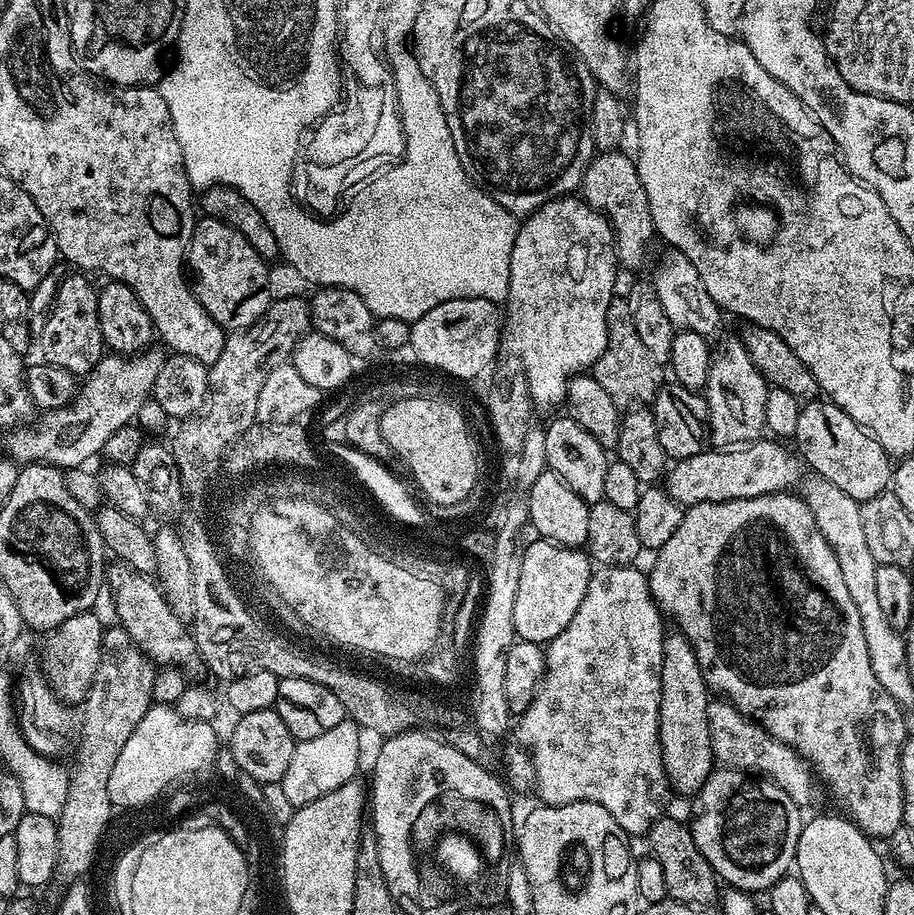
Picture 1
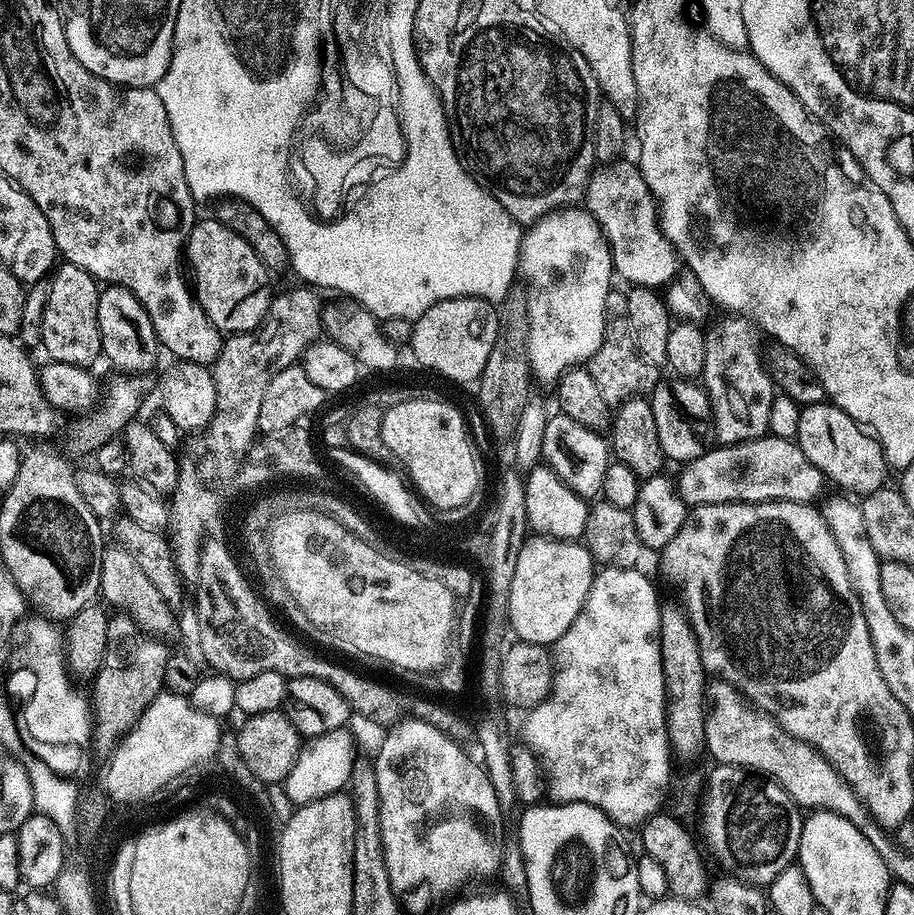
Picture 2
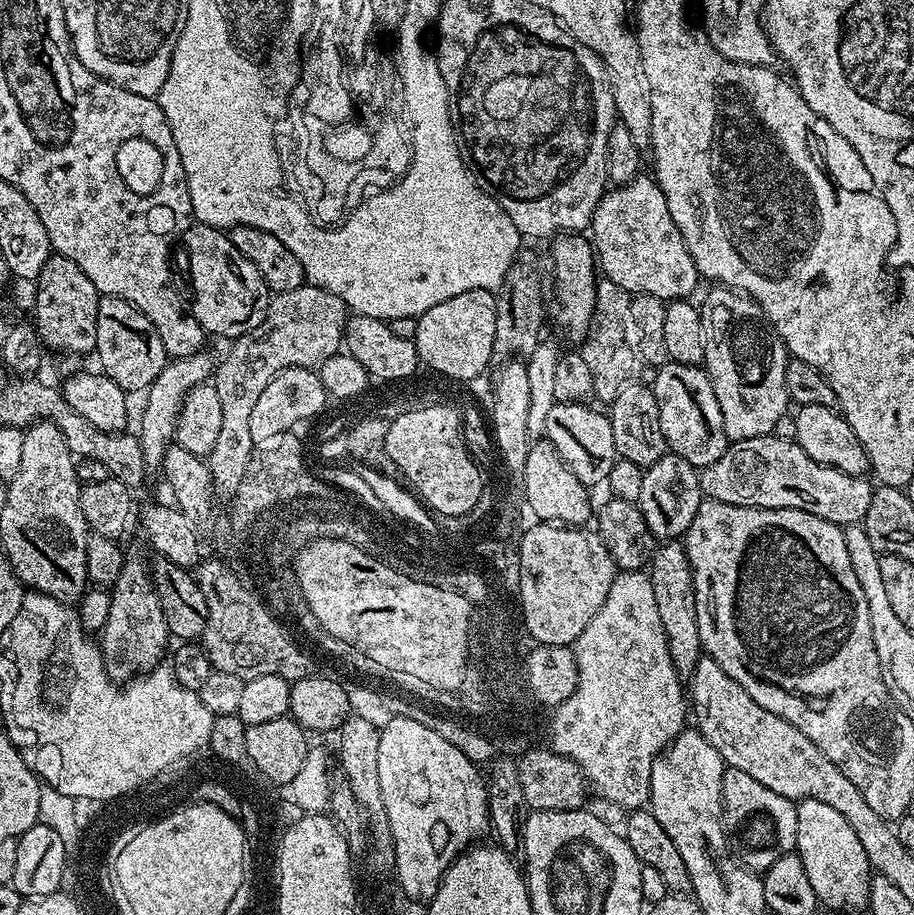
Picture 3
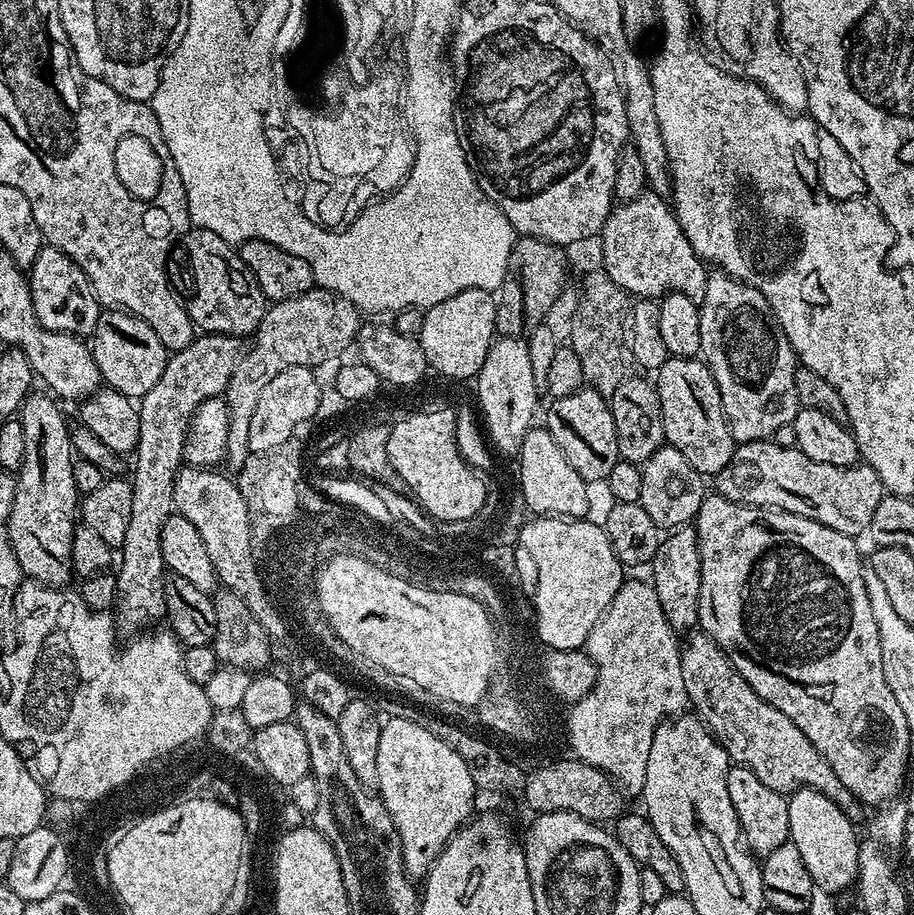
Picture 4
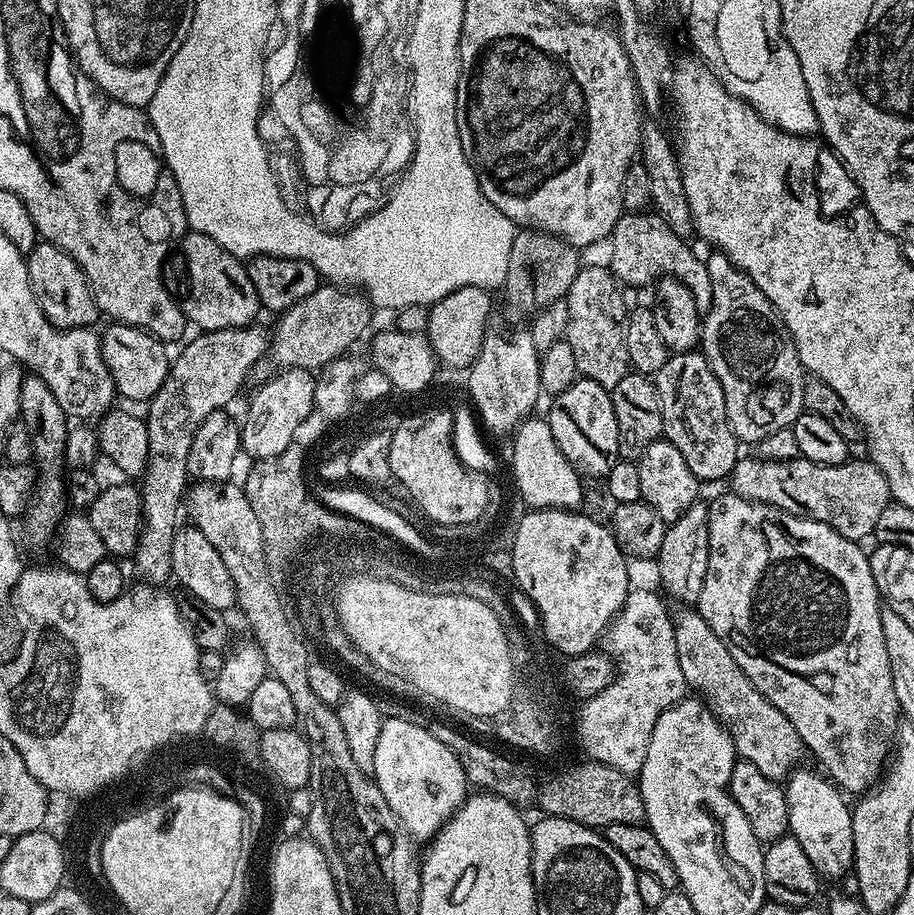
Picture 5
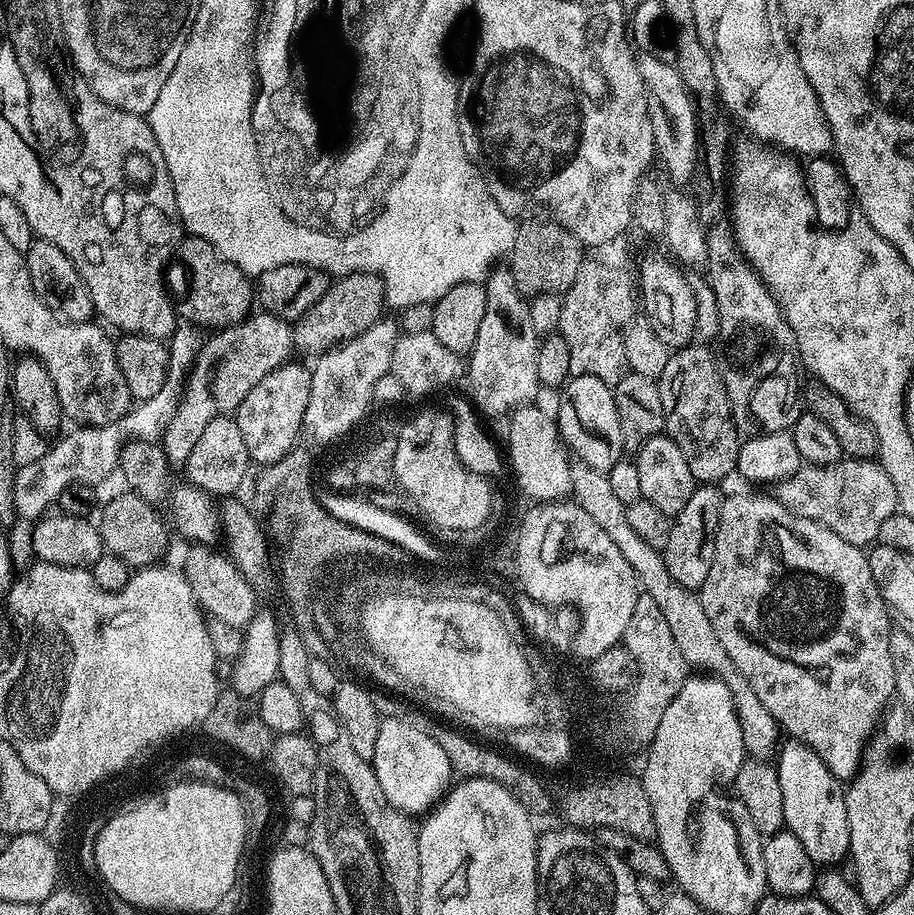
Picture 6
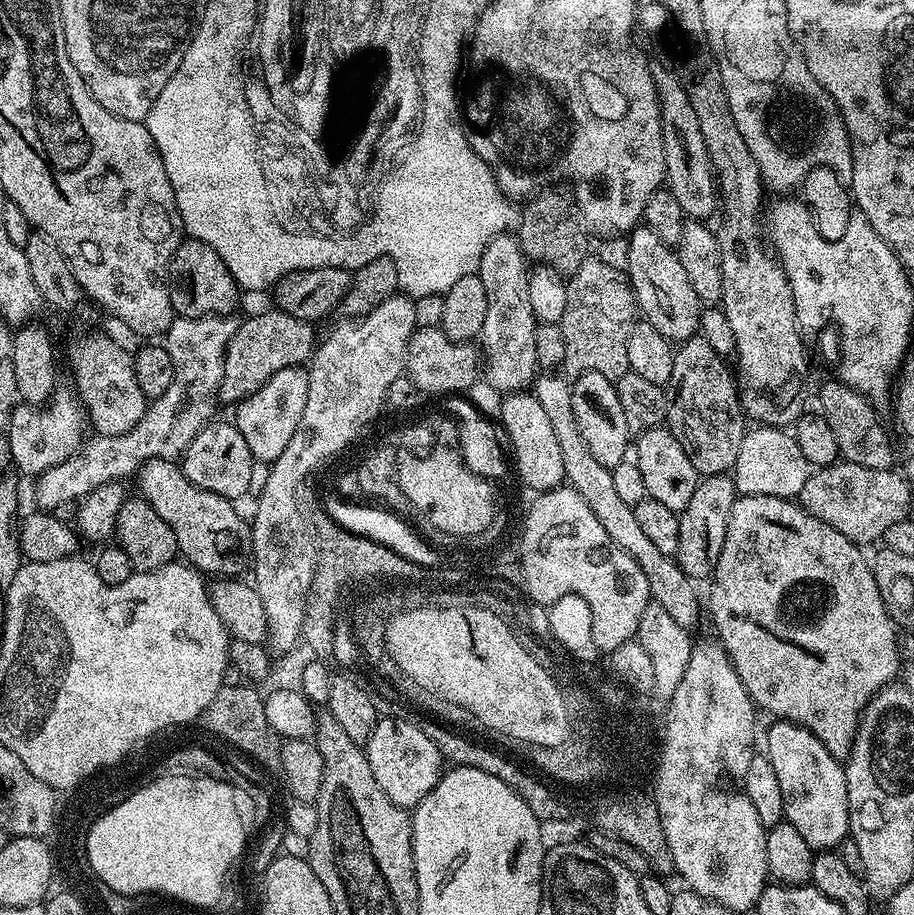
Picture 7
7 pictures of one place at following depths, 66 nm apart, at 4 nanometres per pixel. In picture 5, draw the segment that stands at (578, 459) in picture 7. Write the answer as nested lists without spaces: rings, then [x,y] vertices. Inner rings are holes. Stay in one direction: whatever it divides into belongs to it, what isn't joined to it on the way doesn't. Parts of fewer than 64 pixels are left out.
[[[676,604],[669,611],[674,626],[675,645],[678,653],[678,664],[682,669],[685,685],[697,692],[720,719],[724,729],[736,747],[736,755],[741,760],[758,766],[766,778],[777,782],[787,781],[797,771],[799,762],[806,756],[806,749],[794,722],[768,701],[756,689],[754,682],[746,678],[742,666],[734,662],[726,642],[710,629],[700,612],[692,606]]]

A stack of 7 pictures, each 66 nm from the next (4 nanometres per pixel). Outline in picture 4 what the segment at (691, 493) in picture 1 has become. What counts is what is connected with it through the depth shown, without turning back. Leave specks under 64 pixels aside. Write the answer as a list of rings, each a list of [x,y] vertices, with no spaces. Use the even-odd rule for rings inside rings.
[[[771,439],[737,443],[732,449],[730,462],[726,462],[726,466],[722,466],[722,470],[716,473],[714,483],[715,491],[730,502],[748,504],[752,508],[778,508],[802,518],[810,518],[822,526],[830,526],[830,530],[838,530],[853,538],[859,537],[859,532],[868,532],[874,510],[878,510],[878,502],[882,502],[886,494],[878,474],[868,464],[857,462],[843,468],[814,462],[806,458],[806,454],[802,454],[799,448],[787,448],[773,443]]]

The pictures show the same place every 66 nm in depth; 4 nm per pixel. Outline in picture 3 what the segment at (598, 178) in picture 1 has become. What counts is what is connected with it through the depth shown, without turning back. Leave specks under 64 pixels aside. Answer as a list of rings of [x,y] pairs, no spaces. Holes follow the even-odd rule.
[[[637,175],[630,183],[617,185],[605,191],[602,199],[592,215],[590,235],[593,249],[597,254],[597,263],[601,273],[612,282],[626,290],[629,295],[657,297],[665,302],[691,297],[700,275],[684,239],[670,217],[665,195],[653,177]]]

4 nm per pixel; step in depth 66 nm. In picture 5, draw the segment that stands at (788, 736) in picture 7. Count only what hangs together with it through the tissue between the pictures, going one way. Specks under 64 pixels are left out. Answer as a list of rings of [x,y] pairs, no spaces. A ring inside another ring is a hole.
[[[797,770],[788,777],[784,797],[788,807],[788,832],[806,850],[806,858],[821,877],[849,875],[854,858],[852,810],[845,793],[827,775]]]

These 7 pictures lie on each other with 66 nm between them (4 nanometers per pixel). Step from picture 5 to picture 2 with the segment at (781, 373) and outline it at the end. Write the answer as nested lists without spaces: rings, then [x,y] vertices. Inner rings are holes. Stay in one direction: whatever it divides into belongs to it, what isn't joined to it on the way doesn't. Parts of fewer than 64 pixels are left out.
[[[743,314],[724,315],[721,320],[707,325],[704,334],[706,362],[702,387],[712,404],[716,440],[720,444],[737,444],[756,440],[769,431],[771,404],[778,389],[772,383],[772,372],[764,369],[764,356],[760,353],[761,329]]]

